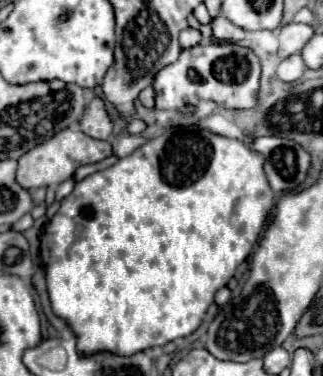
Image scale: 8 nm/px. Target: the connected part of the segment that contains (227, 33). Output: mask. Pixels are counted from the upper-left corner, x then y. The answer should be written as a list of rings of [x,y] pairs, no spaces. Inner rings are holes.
[[[217,16],[213,18],[213,36],[217,40],[225,40],[225,42],[241,42],[247,38],[247,32],[235,24],[231,24],[227,18]]]

